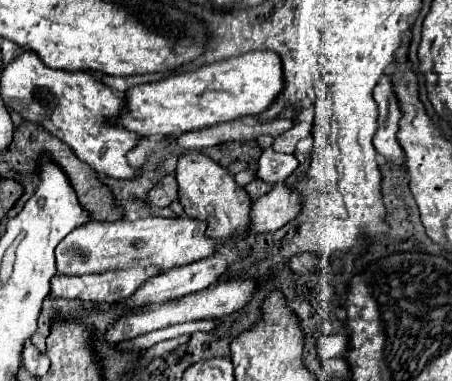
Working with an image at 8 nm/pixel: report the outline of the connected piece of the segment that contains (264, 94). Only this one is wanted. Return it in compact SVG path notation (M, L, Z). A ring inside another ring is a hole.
M255 50L229 60L201 66L195 72L173 74L161 82L133 86L127 92L127 112L119 122L139 136L179 136L189 130L233 122L265 112L283 90L281 58L273 50Z

